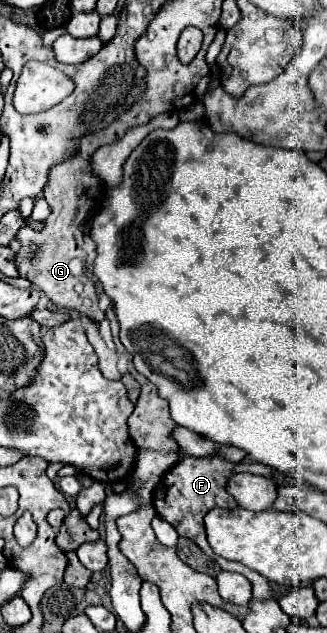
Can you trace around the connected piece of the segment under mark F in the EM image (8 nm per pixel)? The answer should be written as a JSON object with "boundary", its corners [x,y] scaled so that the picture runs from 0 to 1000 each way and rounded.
{"boundary":[[[676,719],[560,722],[480,763],[480,769],[468,776],[468,801],[474,801],[474,807],[480,807],[480,814],[492,820],[505,820],[511,826],[523,826],[547,845],[596,855],[627,877],[639,877],[645,883],[657,883],[676,893],[676,899],[749,908],[768,918],[768,924],[774,924],[774,943],[780,946],[823,946],[829,943],[829,937],[823,937],[823,918],[810,912],[792,912],[761,896],[743,896],[743,889],[694,886],[694,883],[657,877],[645,870],[645,861],[633,858],[633,842],[627,842],[627,833],[621,833],[621,817],[645,804],[657,804],[657,801],[725,801],[719,788],[694,779],[688,769],[694,769],[700,754],[719,750],[719,747],[737,747],[737,744],[786,747],[786,750],[817,750],[817,754],[829,754],[829,747],[835,747],[835,741],[823,741],[823,738],[810,738],[798,731],[706,731],[706,728],[682,725]]]}

